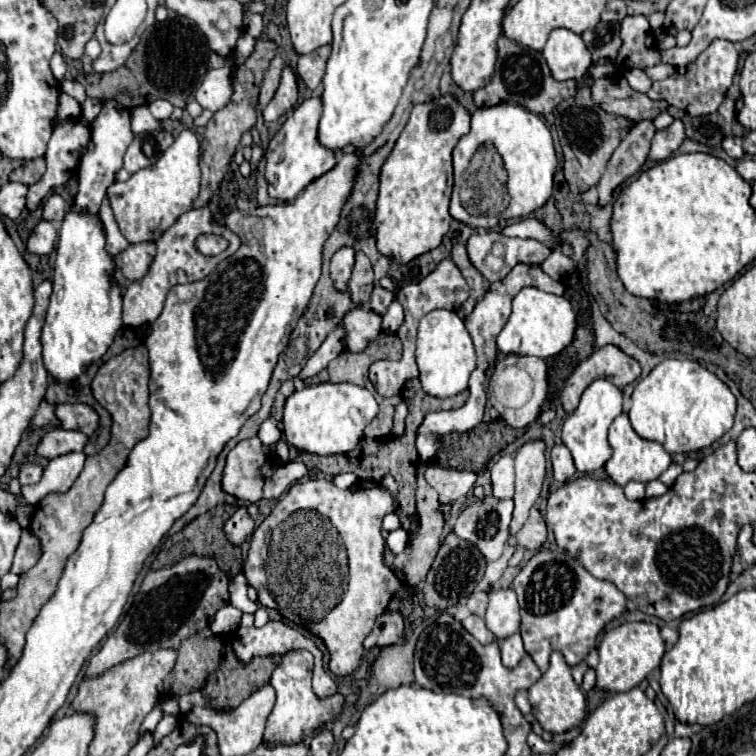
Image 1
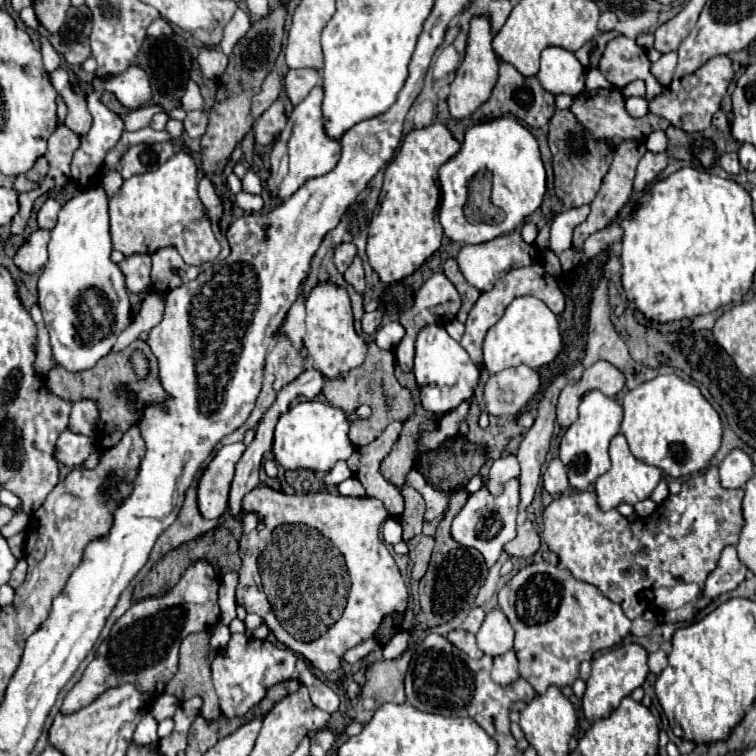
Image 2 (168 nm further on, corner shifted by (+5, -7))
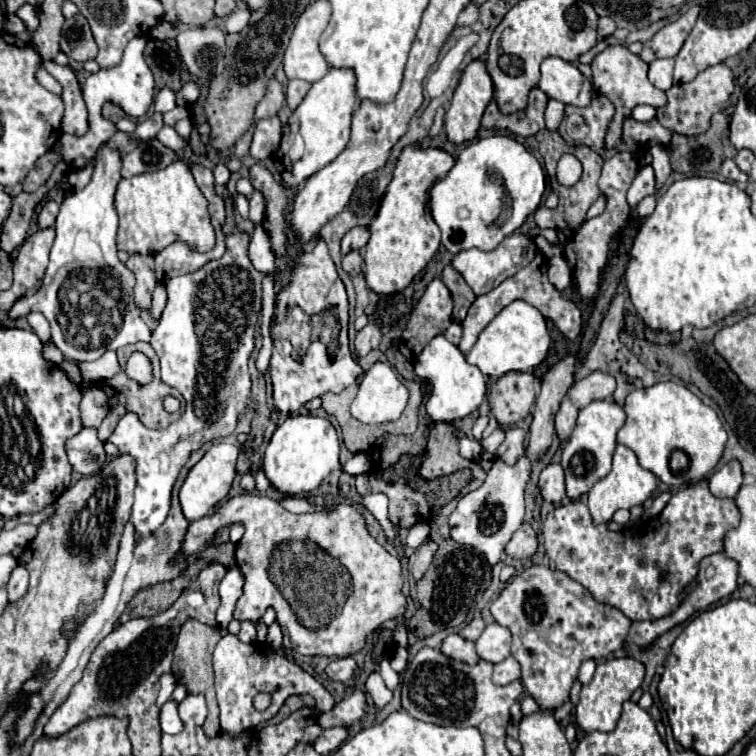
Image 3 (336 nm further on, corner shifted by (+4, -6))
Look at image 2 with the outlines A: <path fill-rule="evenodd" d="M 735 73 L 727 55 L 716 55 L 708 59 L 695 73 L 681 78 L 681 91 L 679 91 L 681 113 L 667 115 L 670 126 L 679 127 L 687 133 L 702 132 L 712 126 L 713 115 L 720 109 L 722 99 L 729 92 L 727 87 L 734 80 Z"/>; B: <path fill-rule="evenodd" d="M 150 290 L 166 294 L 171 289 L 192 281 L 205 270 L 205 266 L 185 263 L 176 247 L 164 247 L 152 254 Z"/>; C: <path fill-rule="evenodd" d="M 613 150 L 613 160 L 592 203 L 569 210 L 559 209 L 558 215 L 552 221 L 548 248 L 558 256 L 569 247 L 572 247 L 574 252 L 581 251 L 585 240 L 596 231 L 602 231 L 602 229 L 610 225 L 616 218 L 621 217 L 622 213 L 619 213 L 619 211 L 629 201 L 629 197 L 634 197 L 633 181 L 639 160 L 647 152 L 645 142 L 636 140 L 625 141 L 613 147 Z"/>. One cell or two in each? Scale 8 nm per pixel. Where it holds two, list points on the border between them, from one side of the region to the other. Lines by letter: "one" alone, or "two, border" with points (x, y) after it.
A: one
B: one
C: two, border (590, 204), (588, 214), (573, 230), (571, 236), (572, 246)

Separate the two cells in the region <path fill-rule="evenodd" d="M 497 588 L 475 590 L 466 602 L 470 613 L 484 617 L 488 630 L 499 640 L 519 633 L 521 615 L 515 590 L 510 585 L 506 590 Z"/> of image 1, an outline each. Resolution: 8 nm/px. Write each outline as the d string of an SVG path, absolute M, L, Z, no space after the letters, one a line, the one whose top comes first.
M506 585L506 590L497 588L489 591L489 603L483 617L488 630L499 640L519 633L521 615L515 590L510 585Z
M473 591L473 594L467 599L467 608L471 614L485 616L489 603L489 591Z

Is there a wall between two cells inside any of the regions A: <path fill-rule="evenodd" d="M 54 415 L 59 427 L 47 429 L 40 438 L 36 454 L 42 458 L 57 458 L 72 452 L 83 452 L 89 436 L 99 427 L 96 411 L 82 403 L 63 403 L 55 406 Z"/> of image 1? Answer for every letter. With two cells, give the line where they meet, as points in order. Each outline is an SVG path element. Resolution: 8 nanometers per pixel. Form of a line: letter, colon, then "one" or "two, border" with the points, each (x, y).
A: two, border (59, 427), (77, 429), (88, 437)

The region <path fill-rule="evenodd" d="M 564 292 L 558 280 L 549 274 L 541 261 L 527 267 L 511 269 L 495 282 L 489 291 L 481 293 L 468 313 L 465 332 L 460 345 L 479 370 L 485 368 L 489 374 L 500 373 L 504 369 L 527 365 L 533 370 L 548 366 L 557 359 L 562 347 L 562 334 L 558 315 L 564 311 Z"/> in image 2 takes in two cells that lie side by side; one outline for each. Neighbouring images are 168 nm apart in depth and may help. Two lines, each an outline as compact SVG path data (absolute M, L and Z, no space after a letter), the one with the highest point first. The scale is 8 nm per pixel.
M541 261L527 267L511 269L508 273L503 274L502 277L495 282L495 286L489 291L481 293L476 303L473 304L473 308L469 311L468 318L464 324L465 332L463 332L463 338L460 340L461 347L467 351L469 358L475 363L479 370L483 368L482 346L485 334L501 319L505 308L508 307L517 296L535 296L536 299L543 301L543 303L553 311L555 316L563 312L566 307L564 304L564 292L562 292L562 288L560 288L558 280L548 273Z
M517 296L505 308L501 319L485 334L482 346L482 364L489 374L504 369L527 365L533 370L548 366L557 359L562 347L558 317L535 296Z

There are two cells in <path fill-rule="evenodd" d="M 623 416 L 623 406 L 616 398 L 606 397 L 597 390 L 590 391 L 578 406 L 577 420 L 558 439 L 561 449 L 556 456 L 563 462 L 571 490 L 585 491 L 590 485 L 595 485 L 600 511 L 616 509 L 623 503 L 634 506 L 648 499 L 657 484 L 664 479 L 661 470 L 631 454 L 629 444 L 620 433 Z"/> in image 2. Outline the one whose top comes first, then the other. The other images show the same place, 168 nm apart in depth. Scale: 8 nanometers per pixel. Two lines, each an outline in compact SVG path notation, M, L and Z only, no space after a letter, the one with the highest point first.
M590 391L585 394L578 406L578 418L569 428L566 428L558 442L561 449L556 456L561 459L566 469L571 490L585 491L595 480L610 468L608 453L611 440L620 433L620 425L624 416L622 404L616 398L606 397L600 391Z
M621 433L615 435L611 440L608 453L610 456L610 468L606 473L598 477L594 483L594 492L600 511L607 512L611 509L616 509L623 503L634 506L636 503L648 499L657 484L664 479L661 470L657 469L657 467L652 467L652 465L647 465L647 463L636 459L631 454L629 444Z

